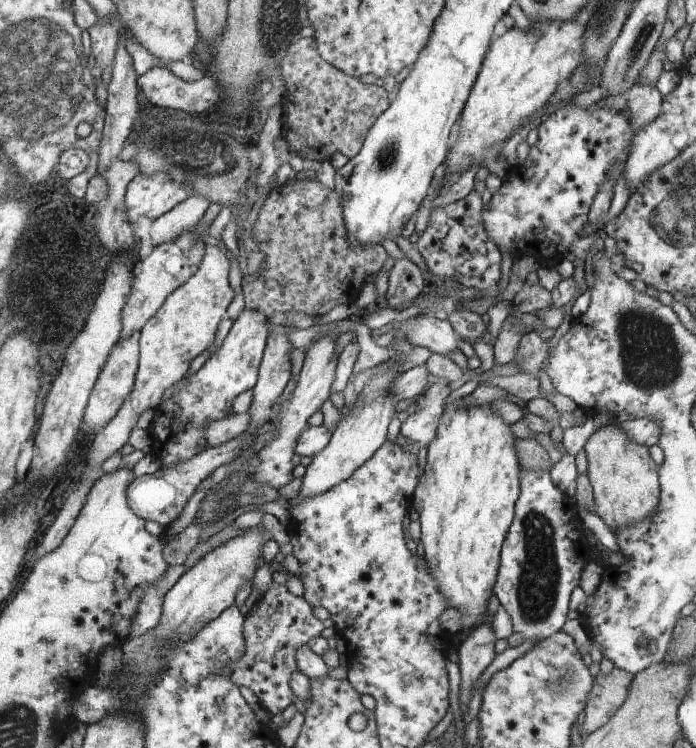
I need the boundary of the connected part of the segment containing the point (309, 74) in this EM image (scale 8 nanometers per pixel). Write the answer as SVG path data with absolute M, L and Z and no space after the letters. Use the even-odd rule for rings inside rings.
M304 37L293 42L289 47L289 54L281 63L282 77L289 90L287 98L293 102L285 102L285 119L281 128L281 136L288 145L291 154L298 155L301 159L322 161L335 152L347 157L357 156L362 150L372 126L377 119L389 108L387 90L377 84L365 84L357 76L349 76L344 70L333 66L321 56L314 37Z

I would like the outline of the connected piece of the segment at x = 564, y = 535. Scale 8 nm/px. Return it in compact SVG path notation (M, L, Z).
M522 469L520 477L521 496L516 502L515 521L508 530L502 549L500 573L494 586L494 594L511 614L514 629L521 632L525 638L538 636L539 639L535 643L538 645L565 626L573 591L580 586L581 572L588 560L595 556L587 543L586 530L583 521L579 519L575 498L562 491L547 471Z

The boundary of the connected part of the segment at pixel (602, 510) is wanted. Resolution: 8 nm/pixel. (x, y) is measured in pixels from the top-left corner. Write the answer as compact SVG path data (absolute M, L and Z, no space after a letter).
M605 424L595 431L584 448L587 454L588 471L594 488L596 514L616 532L625 525L649 518L661 498L659 465L649 454L647 445L636 443L617 424Z

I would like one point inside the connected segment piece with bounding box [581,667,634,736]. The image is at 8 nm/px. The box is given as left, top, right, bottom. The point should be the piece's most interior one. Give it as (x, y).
(611, 690)

